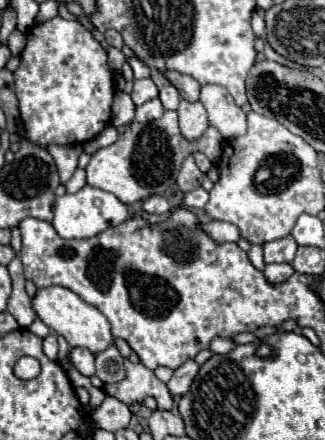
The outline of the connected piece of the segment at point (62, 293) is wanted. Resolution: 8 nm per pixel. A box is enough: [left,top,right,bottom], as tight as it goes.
[31,287,113,353]

